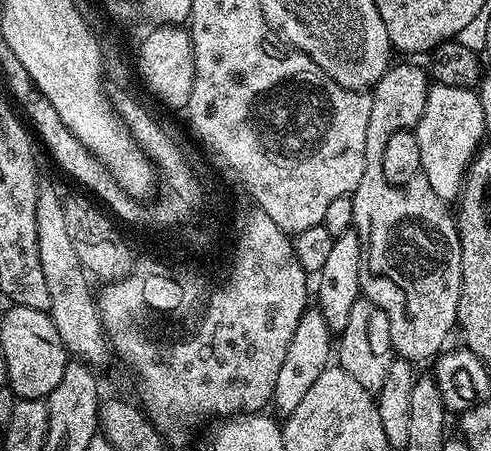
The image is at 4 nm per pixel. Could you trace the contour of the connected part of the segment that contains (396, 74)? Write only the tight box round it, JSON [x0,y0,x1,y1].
[351,63,463,362]

